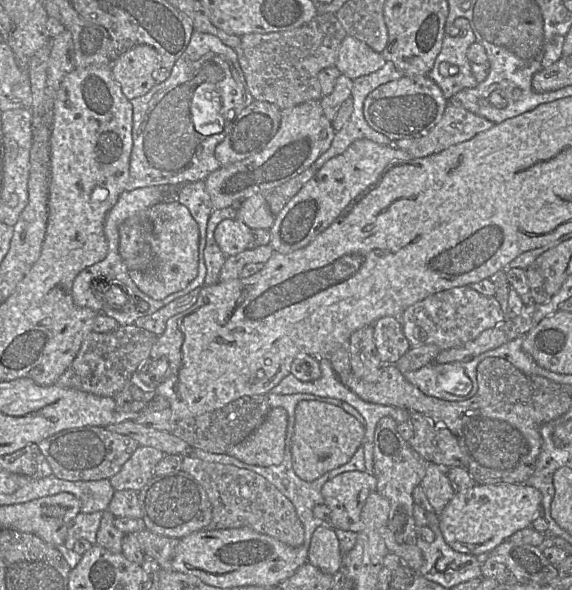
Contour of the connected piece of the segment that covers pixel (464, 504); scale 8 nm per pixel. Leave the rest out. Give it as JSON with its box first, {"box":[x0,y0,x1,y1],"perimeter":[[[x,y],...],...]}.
{"box":[439,483,542,558],"perimeter":[[[477,483],[466,491],[455,493],[439,514],[439,527],[445,542],[453,550],[483,558],[515,532],[531,527],[533,520],[540,513],[542,513],[542,494],[535,487],[528,484]]]}

